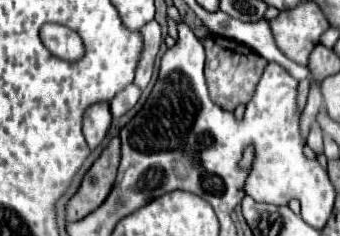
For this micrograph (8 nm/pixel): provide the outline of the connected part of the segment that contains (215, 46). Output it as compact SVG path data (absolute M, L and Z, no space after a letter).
M205 34L199 40L207 54L205 80L207 80L207 88L209 88L209 98L223 110L235 110L239 104L247 106L249 98L253 98L255 86L269 62L265 58L261 58L257 52L253 52L249 46L229 40L229 38Z

